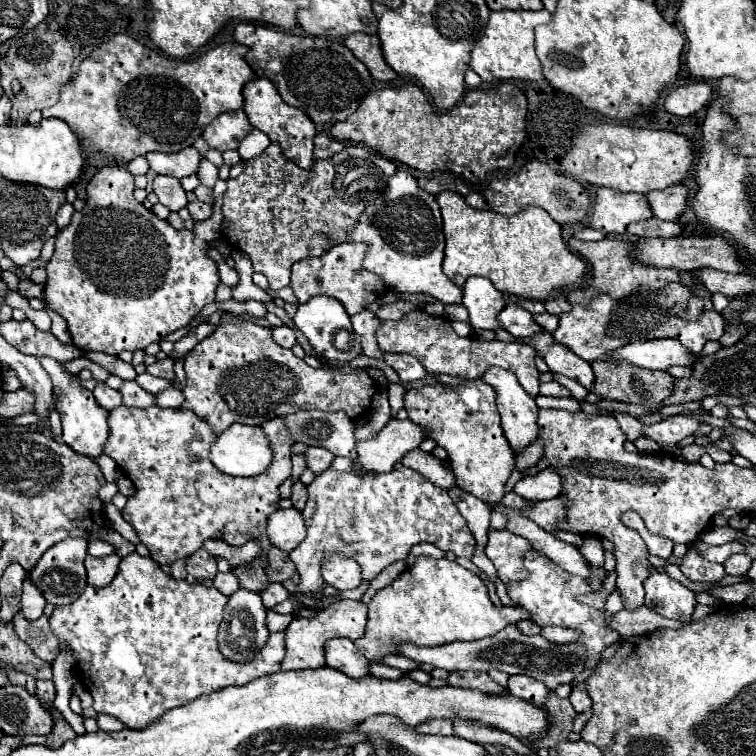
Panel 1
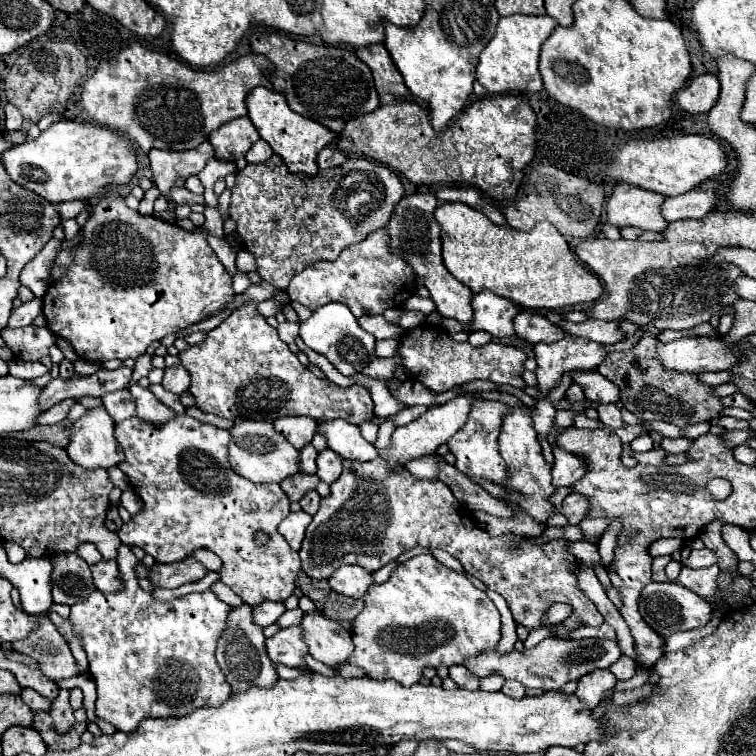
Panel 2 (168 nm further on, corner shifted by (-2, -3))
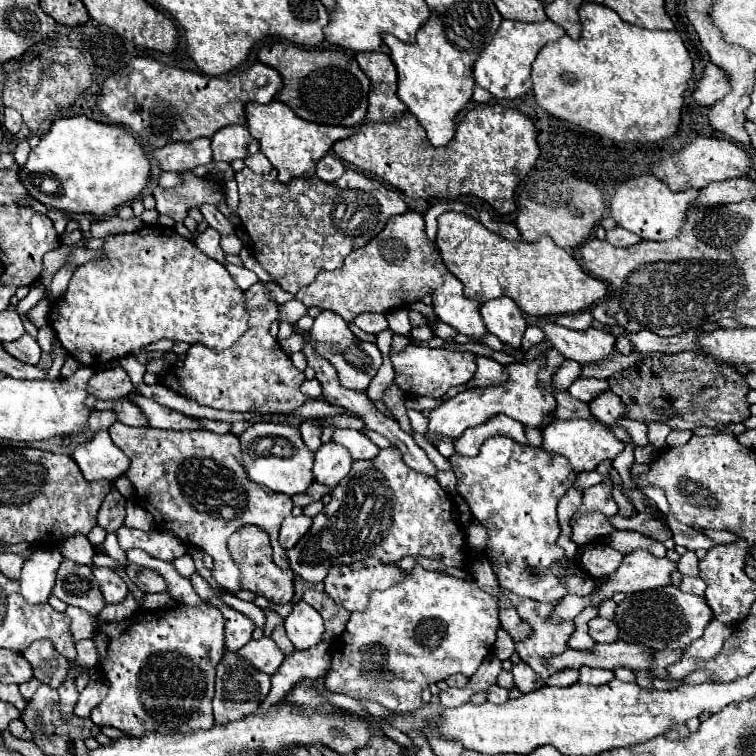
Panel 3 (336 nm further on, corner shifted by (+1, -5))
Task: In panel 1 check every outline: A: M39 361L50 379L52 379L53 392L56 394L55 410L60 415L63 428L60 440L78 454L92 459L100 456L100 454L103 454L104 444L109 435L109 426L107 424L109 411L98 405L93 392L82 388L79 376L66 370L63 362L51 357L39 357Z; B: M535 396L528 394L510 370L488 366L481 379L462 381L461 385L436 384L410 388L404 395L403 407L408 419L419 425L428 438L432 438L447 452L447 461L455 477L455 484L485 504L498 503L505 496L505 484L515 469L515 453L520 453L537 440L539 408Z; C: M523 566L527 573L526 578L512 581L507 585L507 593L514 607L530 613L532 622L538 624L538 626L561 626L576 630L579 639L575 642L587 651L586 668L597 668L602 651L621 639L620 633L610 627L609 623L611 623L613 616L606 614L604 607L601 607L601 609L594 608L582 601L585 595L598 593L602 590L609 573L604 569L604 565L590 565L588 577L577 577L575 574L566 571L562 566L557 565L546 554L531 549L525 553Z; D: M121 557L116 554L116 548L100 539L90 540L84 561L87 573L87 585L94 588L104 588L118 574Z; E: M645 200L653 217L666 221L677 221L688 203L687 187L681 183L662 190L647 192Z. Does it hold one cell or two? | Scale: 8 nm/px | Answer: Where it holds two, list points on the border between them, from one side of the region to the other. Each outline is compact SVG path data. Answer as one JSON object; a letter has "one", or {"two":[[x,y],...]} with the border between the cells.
{"A":"one","B":{"two":[[480,379],[485,381],[494,390],[503,436],[514,453]]},"C":"one","D":{"two":[[115,554],[111,553],[103,556],[87,555]]},"E":"one"}

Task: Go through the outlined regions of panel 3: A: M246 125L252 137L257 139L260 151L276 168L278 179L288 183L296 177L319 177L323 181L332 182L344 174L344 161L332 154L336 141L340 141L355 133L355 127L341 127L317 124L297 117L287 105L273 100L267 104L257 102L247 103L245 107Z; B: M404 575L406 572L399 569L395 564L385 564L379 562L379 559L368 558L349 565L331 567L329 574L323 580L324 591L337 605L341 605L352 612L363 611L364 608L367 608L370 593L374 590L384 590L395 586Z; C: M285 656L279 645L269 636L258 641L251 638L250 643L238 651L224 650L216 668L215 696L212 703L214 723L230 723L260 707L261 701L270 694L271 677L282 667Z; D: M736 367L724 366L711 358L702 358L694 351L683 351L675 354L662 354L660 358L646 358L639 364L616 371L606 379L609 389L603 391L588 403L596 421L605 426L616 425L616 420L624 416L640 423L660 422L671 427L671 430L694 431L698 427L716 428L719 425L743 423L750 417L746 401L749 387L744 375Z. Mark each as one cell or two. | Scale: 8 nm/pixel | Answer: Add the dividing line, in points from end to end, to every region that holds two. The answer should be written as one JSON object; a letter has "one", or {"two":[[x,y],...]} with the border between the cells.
{"A":{"two":[[330,152],[327,152],[315,164],[316,175]]},"B":"one","C":{"two":[[238,651],[237,653],[248,662],[271,676]]},"D":{"two":[[608,389],[620,399],[624,407],[624,415]]}}

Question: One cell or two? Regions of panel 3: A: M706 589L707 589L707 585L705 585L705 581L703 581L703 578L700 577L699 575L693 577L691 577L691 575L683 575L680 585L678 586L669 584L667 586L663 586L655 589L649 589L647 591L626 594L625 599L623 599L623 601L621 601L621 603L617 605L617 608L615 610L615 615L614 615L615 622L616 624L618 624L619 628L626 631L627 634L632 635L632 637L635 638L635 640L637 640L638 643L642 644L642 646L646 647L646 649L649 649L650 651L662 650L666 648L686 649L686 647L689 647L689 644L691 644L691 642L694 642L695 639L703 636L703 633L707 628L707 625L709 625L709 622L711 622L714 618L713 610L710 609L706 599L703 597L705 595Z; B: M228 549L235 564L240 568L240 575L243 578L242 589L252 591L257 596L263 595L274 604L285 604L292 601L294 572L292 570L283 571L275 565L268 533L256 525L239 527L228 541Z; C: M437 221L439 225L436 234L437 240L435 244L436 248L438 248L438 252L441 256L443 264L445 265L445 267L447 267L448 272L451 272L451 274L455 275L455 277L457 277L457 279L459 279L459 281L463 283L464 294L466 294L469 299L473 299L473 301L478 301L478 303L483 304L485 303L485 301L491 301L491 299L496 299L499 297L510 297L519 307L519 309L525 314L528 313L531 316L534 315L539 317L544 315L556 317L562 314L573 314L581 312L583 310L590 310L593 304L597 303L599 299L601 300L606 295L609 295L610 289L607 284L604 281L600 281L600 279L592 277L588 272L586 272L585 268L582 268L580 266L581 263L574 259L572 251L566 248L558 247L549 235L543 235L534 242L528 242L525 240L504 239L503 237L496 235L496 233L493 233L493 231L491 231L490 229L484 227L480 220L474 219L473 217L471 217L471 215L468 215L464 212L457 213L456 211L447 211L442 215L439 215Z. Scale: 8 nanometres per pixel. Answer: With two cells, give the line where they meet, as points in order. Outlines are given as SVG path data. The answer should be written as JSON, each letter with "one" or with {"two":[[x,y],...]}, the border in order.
{"A":{"two":[[678,585],[684,592],[702,596]]},"B":"one","C":"one"}

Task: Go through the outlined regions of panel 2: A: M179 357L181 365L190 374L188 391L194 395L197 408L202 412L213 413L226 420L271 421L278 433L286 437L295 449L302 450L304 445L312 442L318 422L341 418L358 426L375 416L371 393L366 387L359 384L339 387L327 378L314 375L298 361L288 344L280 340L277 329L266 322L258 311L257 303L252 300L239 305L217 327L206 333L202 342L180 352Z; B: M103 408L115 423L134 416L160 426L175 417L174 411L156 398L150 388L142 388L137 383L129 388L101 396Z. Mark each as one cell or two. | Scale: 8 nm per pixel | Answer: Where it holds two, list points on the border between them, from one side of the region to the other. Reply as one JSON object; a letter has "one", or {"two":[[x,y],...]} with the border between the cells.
{"A":{"two":[[317,422],[309,416],[286,415],[281,416],[275,423]]},"B":{"two":[[129,388],[133,402],[137,415]]}}

